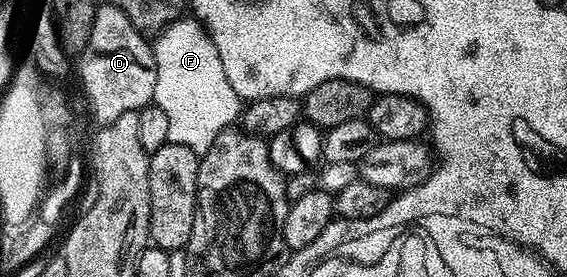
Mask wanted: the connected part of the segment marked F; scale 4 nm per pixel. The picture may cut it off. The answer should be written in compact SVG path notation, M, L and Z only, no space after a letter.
M178 18L166 24L152 41L157 67L153 100L167 114L169 143L187 146L204 154L217 141L221 132L240 117L243 101L231 90L215 42L200 19Z

